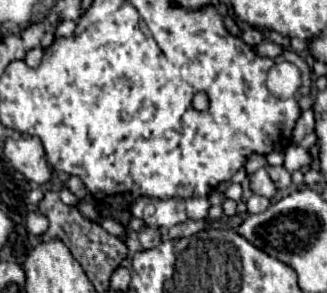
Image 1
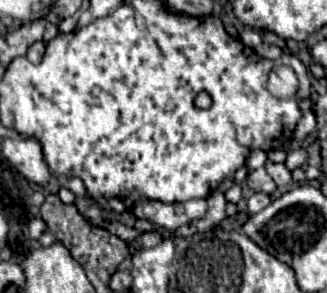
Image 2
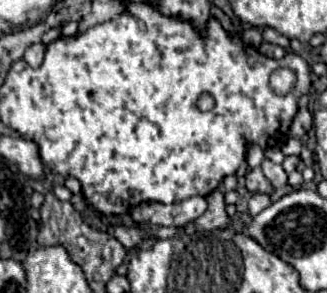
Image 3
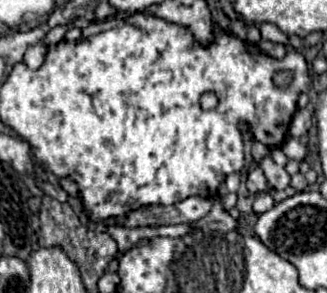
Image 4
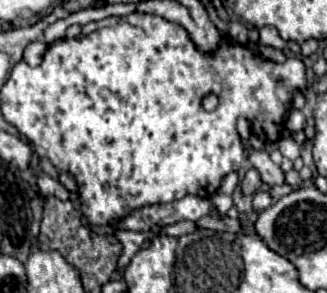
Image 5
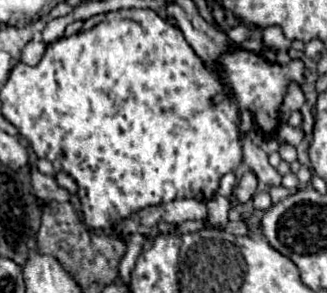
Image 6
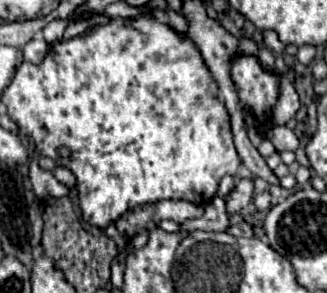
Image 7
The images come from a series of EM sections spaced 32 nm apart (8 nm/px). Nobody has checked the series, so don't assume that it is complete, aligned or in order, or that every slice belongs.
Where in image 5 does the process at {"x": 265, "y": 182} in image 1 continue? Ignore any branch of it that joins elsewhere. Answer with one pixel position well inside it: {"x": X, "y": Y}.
{"x": 252, "y": 183}

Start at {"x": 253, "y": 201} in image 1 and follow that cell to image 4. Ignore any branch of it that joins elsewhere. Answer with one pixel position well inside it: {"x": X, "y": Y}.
{"x": 263, "y": 203}

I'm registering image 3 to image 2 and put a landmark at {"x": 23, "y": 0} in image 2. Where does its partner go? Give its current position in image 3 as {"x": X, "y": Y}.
{"x": 21, "y": 4}

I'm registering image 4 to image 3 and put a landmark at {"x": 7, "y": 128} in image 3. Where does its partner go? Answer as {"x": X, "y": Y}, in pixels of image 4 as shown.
{"x": 5, "y": 129}

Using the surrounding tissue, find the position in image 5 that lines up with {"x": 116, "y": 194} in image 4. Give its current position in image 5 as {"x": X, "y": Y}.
{"x": 116, "y": 190}

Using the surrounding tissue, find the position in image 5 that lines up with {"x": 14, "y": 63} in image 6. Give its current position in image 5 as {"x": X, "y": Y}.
{"x": 15, "y": 62}

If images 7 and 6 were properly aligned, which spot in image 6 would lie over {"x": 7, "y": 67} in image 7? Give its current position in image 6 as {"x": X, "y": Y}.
{"x": 4, "y": 68}

